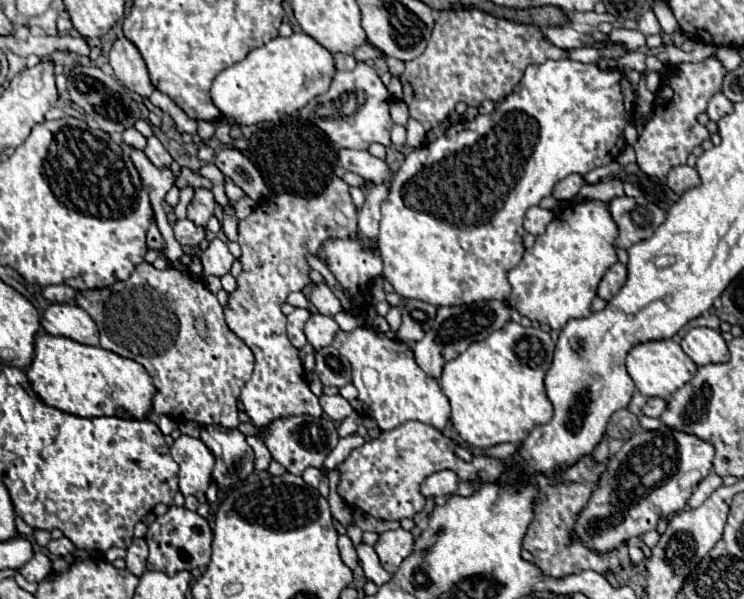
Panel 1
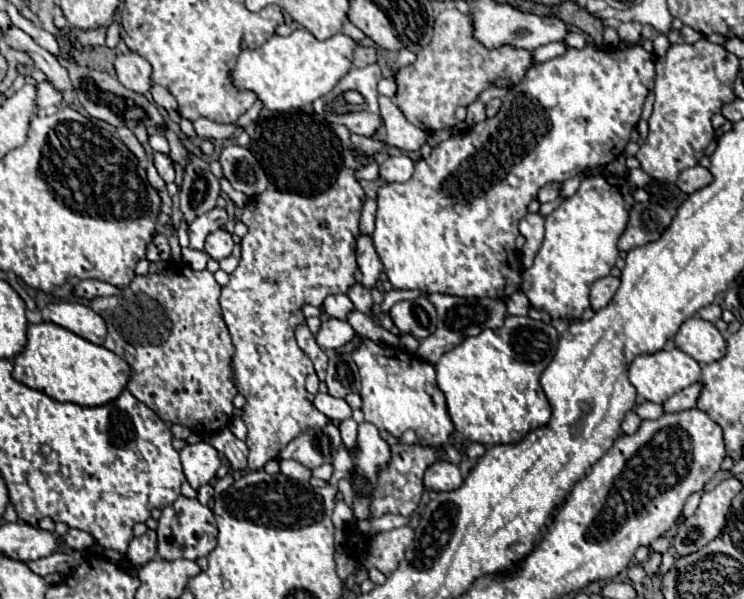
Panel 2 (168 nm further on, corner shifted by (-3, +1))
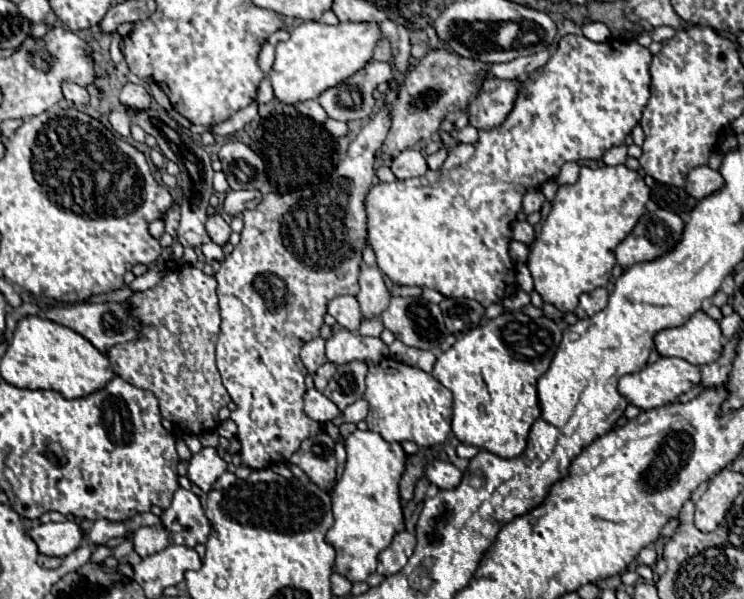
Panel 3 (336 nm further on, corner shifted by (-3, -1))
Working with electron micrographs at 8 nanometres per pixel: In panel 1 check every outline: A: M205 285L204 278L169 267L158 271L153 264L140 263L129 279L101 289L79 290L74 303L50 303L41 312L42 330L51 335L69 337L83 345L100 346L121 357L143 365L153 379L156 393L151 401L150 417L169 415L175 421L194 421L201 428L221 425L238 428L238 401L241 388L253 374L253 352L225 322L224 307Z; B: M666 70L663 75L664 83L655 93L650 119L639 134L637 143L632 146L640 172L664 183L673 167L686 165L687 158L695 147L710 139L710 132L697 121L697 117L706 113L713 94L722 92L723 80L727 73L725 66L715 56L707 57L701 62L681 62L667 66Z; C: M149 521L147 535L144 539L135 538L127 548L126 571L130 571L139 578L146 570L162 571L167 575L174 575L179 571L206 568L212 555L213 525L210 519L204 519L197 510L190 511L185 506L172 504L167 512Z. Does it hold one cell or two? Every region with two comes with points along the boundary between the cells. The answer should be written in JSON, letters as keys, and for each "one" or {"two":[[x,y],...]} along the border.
{"A":{"two":[[74,303],[78,304],[95,324],[99,333],[100,345]]},"B":"one","C":{"two":[[144,539],[147,545],[145,565],[147,569]]}}

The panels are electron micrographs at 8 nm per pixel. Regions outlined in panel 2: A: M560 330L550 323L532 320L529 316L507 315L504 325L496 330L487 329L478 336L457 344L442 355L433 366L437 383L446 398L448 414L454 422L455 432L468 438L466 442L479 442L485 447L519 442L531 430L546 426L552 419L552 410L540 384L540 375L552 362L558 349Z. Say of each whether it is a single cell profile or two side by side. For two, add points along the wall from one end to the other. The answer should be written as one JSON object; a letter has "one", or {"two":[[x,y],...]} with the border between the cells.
{"A":"one"}

